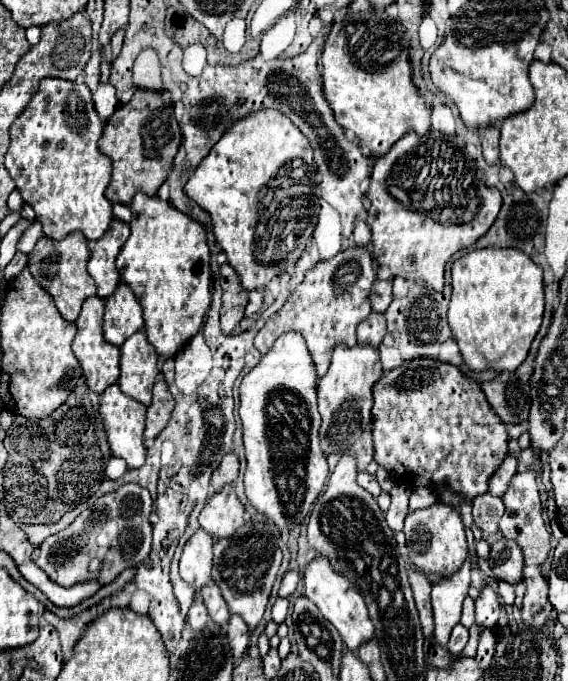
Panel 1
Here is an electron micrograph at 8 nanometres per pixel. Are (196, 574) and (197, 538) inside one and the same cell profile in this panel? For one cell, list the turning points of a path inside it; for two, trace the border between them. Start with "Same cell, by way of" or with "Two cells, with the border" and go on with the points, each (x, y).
Same cell, by way of (192, 556)

